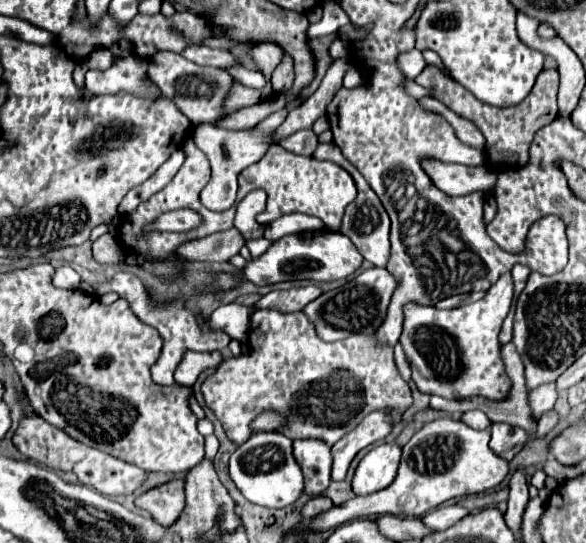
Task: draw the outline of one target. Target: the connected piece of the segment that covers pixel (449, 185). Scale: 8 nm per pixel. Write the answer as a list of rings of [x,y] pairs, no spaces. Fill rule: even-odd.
[[[425,161],[431,181],[447,195],[469,195],[475,191],[491,193],[497,185],[497,171],[491,167],[467,167],[441,161]]]

